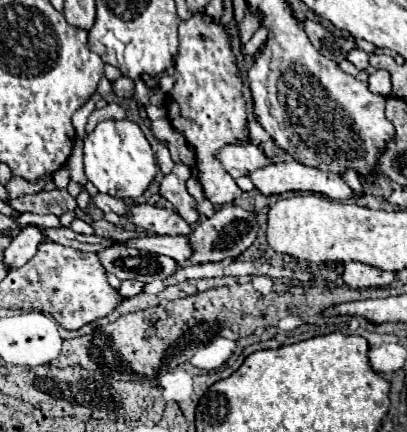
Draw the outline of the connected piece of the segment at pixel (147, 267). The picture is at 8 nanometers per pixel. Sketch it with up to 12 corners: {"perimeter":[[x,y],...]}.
{"perimeter":[[114,244],[98,256],[120,280],[166,280],[180,270],[168,256]]}

